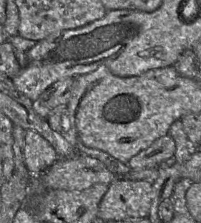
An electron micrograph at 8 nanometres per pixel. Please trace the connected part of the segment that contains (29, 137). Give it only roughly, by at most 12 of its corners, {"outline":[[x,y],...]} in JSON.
{"outline":[[25,130],[23,158],[31,175],[59,159],[53,146]]}

